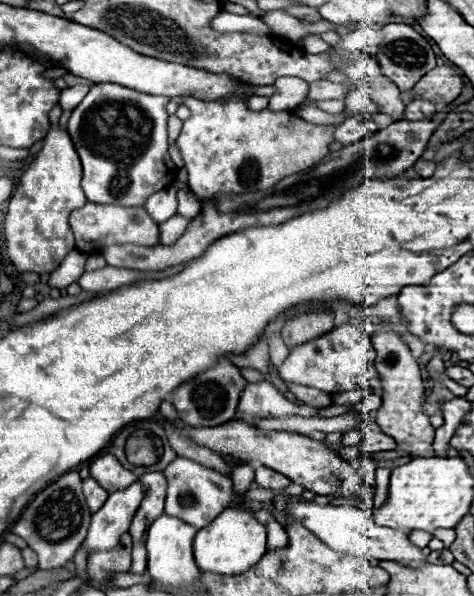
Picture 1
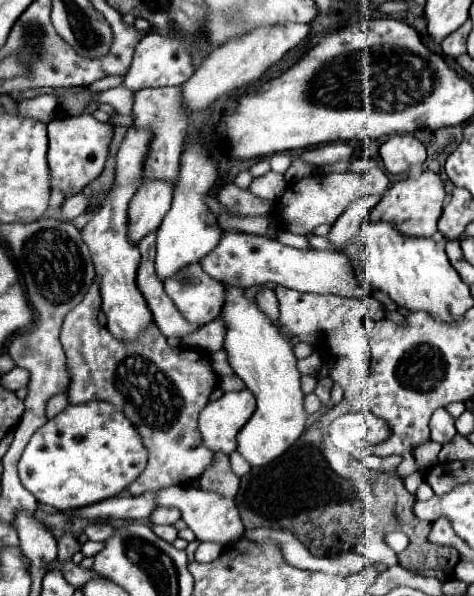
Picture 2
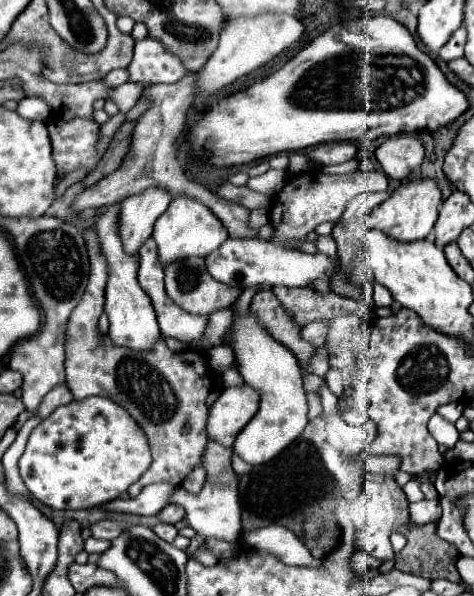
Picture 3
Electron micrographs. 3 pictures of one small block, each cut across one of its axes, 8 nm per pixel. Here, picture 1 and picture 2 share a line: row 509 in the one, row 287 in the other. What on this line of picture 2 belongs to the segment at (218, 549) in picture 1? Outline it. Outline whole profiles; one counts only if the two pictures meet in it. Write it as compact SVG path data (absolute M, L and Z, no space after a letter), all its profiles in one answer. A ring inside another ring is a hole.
M226 286L226 304L220 314L226 322L226 340L224 340L224 350L228 352L228 360L232 370L244 380L246 388L252 390L252 394L258 400L258 408L252 414L252 418L244 424L244 428L238 434L238 452L250 462L250 466L266 466L280 454L284 454L304 432L306 428L306 412L304 412L304 392L300 390L300 372L296 366L296 356L292 350L292 344L280 334L278 326L270 322L256 306L254 300L248 300L244 296L244 290Z

